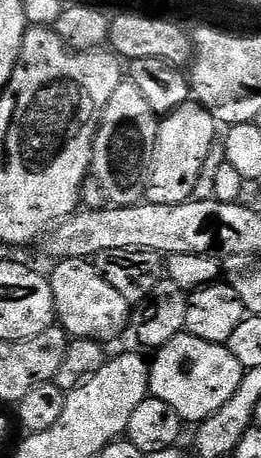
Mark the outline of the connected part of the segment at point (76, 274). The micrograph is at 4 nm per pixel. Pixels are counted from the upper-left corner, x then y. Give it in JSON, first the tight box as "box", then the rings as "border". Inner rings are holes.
{"box":[48,259,132,345],"border":[[[64,259],[53,264],[54,272],[49,272],[48,278],[50,288],[52,289],[52,297],[54,298],[54,314],[56,316],[57,326],[70,339],[91,339],[103,345],[109,344],[109,339],[114,339],[122,330],[129,328],[132,323],[132,304],[124,301],[124,297],[120,297],[120,293],[116,293],[116,289],[112,289],[112,285],[108,285],[108,281],[104,281],[104,277],[100,277],[100,273],[94,267],[93,262],[89,259]]]}

